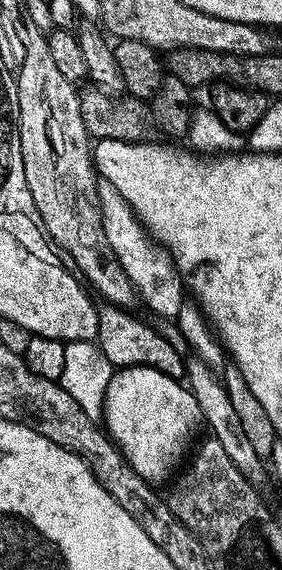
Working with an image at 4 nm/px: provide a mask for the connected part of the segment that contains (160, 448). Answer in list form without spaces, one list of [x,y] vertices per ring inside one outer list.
[[[147,367],[116,371],[109,381],[101,416],[107,419],[107,435],[114,440],[131,469],[152,486],[170,481],[180,471],[195,444],[199,427],[205,424],[201,406],[186,385]]]

